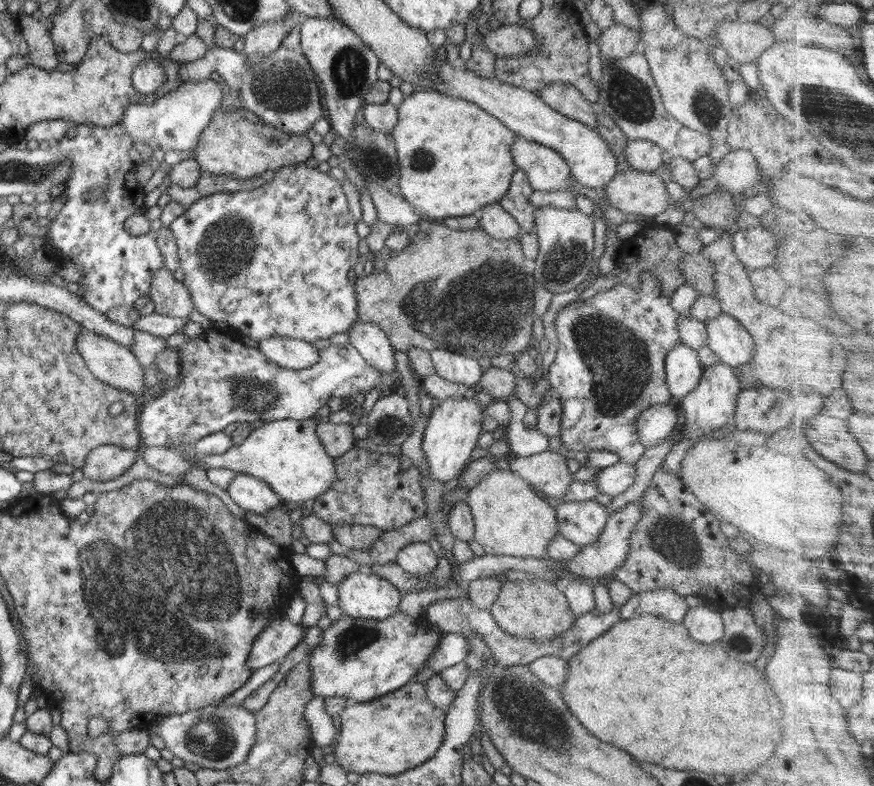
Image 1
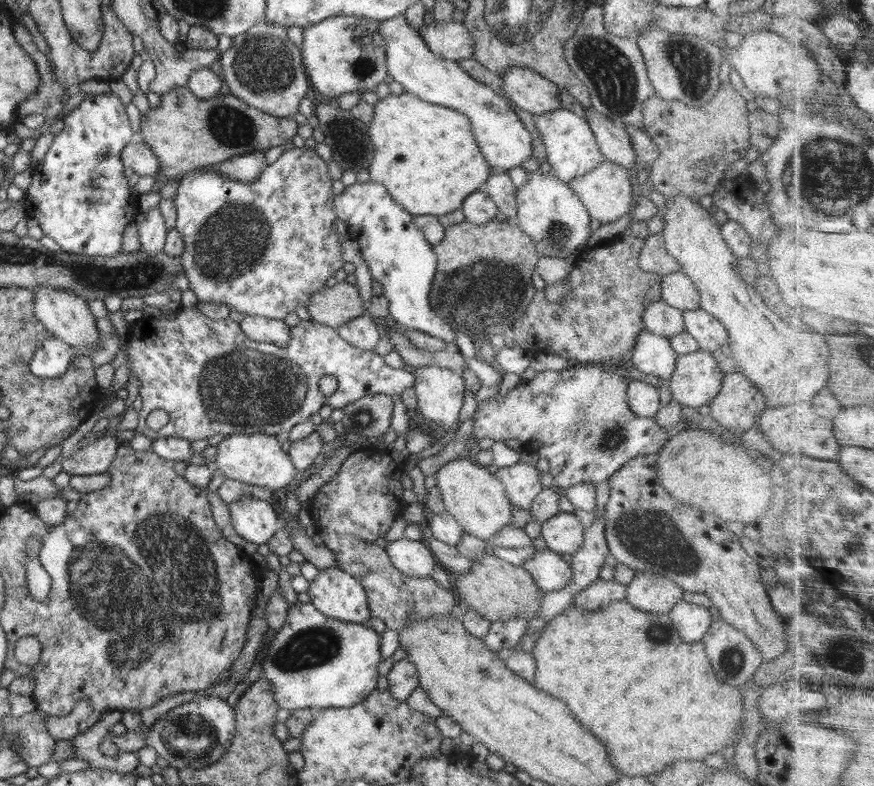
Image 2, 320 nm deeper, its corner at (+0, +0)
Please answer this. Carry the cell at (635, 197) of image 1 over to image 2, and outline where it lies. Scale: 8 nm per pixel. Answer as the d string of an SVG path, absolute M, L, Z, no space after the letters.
M606 161L598 164L589 173L573 178L567 184L582 201L584 208L588 212L590 219L597 220L600 225L610 224L632 210L632 202L637 194L633 190L631 176L627 168Z

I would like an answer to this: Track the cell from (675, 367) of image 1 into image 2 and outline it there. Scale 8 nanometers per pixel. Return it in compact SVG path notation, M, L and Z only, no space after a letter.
M644 329L636 337L627 362L640 372L670 381L678 356L679 354L672 349L668 337L658 336Z

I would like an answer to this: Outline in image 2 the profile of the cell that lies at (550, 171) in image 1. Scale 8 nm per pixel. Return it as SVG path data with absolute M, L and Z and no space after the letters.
M405 16L379 21L379 33L386 41L388 76L404 87L404 92L420 100L456 110L470 119L478 149L492 168L508 170L532 158L532 138L516 112L492 88L470 77L455 60L437 57Z

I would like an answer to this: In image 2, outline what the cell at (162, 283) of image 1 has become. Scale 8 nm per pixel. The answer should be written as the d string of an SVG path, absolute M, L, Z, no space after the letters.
M157 207L152 208L142 222L137 223L139 241L141 248L150 256L156 256L163 250L167 231L164 218Z

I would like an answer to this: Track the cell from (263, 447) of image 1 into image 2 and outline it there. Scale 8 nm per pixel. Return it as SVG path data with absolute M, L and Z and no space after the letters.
M262 433L253 435L227 435L217 446L215 463L217 473L225 479L231 478L256 486L271 488L280 497L294 482L297 468L292 464L289 454L284 452L276 436Z

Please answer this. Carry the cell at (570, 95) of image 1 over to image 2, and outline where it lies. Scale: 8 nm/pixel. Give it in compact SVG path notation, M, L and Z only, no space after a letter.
M510 67L501 76L504 78L504 99L512 101L516 107L533 115L562 108L558 97L561 88L532 69Z

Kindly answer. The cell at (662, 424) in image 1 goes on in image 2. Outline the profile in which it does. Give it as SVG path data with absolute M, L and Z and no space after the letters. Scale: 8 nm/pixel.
M640 379L629 380L627 403L630 410L638 416L654 419L661 406L658 389Z

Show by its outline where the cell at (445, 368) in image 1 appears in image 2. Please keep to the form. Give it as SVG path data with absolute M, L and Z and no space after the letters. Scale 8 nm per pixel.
M354 183L333 198L334 213L344 221L350 234L356 234L358 250L368 265L371 279L383 288L388 299L389 314L402 327L419 330L447 342L450 350L457 351L453 328L431 310L429 294L435 277L437 256L433 245L414 226L413 216L400 206L380 183Z

